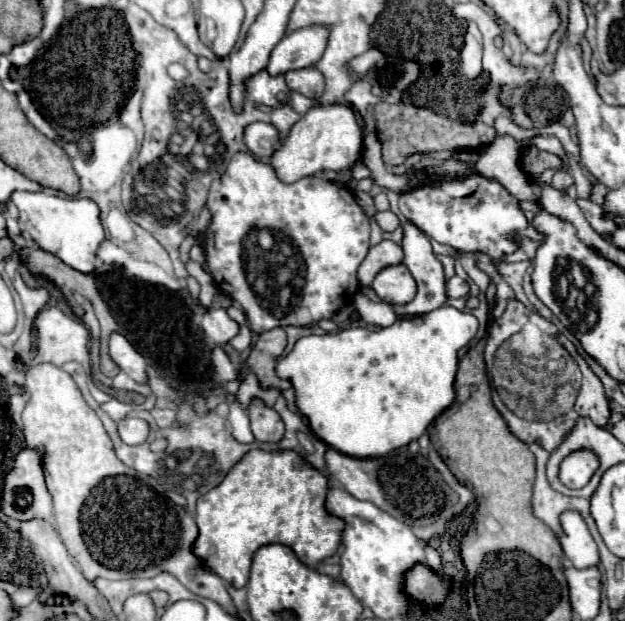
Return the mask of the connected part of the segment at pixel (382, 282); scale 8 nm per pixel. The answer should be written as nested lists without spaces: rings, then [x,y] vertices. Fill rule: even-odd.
[[[393,264],[393,266],[383,268],[375,276],[371,288],[381,300],[391,302],[391,304],[407,304],[417,292],[415,280],[403,264]]]

